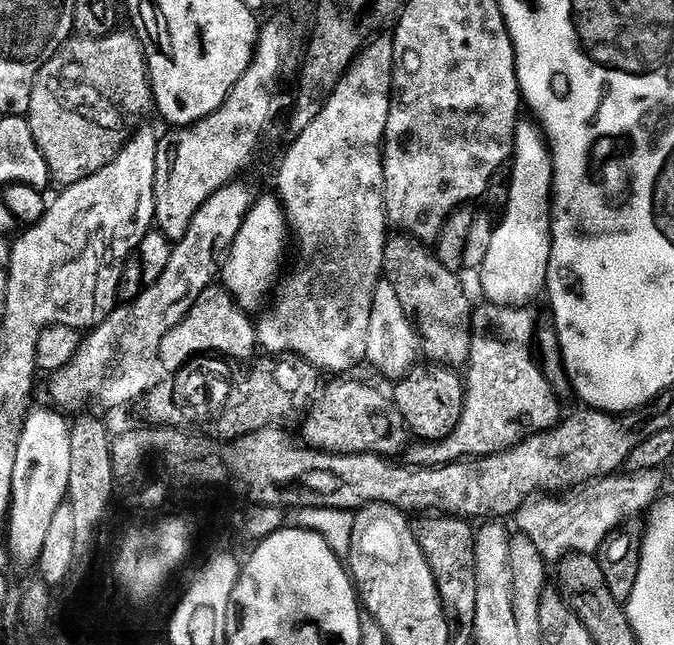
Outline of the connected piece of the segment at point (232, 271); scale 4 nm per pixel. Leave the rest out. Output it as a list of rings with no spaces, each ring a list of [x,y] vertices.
[[[275,195],[264,196],[261,200],[259,197],[249,210],[244,225],[238,230],[230,255],[222,264],[223,287],[227,288],[241,305],[249,306],[248,304],[254,303],[267,292],[284,250],[284,236],[286,240],[286,218],[279,199]]]

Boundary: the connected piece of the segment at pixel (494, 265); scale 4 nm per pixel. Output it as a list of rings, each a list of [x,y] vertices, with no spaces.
[[[527,118],[517,123],[511,168],[508,209],[504,212],[504,221],[495,225],[490,254],[486,254],[486,262],[478,270],[480,284],[492,299],[489,301],[496,306],[527,305],[527,300],[545,291],[548,282],[548,263],[552,253],[554,171],[552,149],[539,123],[531,124]]]

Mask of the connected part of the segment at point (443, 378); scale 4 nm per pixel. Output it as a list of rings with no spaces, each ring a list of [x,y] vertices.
[[[425,363],[425,368],[421,366],[413,367],[407,376],[403,377],[395,385],[396,396],[394,395],[395,411],[420,434],[425,441],[445,440],[452,431],[458,426],[458,422],[464,413],[464,401],[466,399],[466,384],[455,367],[445,366],[442,364]]]

